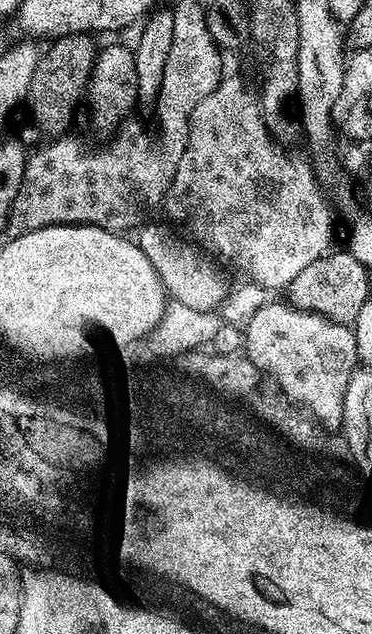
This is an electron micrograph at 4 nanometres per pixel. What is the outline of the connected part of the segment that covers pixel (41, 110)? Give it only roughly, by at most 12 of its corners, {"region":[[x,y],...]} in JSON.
{"region":[[61,35],[41,56],[26,108],[60,137],[85,102],[98,46]]}

